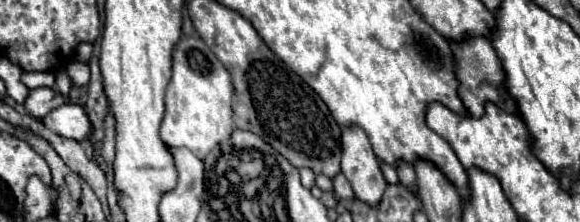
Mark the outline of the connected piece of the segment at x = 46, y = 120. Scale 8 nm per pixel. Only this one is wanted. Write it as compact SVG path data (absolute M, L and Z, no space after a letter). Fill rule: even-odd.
M62 104L60 108L54 108L42 118L42 124L64 138L82 140L90 136L90 120L78 104Z

